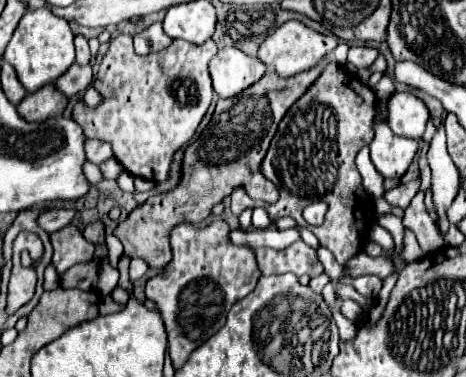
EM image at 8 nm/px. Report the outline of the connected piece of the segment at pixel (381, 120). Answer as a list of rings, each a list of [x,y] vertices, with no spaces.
[[[380,100],[376,108],[376,126],[374,126],[374,138],[370,142],[370,158],[374,168],[384,178],[400,180],[400,176],[412,164],[412,158],[418,150],[418,142],[392,134],[384,116],[386,106],[388,100]]]

